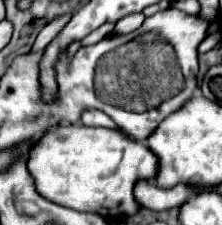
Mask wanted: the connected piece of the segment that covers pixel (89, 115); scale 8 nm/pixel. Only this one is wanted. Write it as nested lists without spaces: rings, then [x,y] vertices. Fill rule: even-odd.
[[[86,110],[82,114],[82,124],[86,126],[104,126],[104,128],[117,129],[115,122],[100,110]]]

